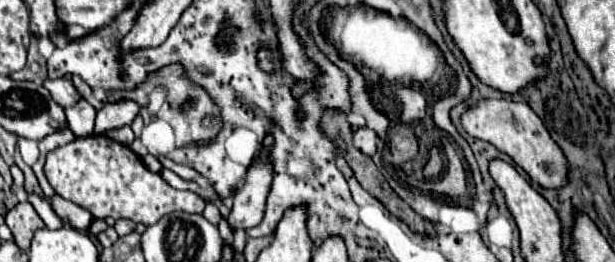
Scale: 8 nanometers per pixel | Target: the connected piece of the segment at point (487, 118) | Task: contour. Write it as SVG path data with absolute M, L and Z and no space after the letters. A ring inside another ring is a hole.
M482 100L476 108L464 112L462 126L470 136L486 140L498 150L506 152L542 188L564 188L568 184L568 160L562 148L552 140L548 128L542 124L542 120L538 120L538 114L528 104L508 100Z

